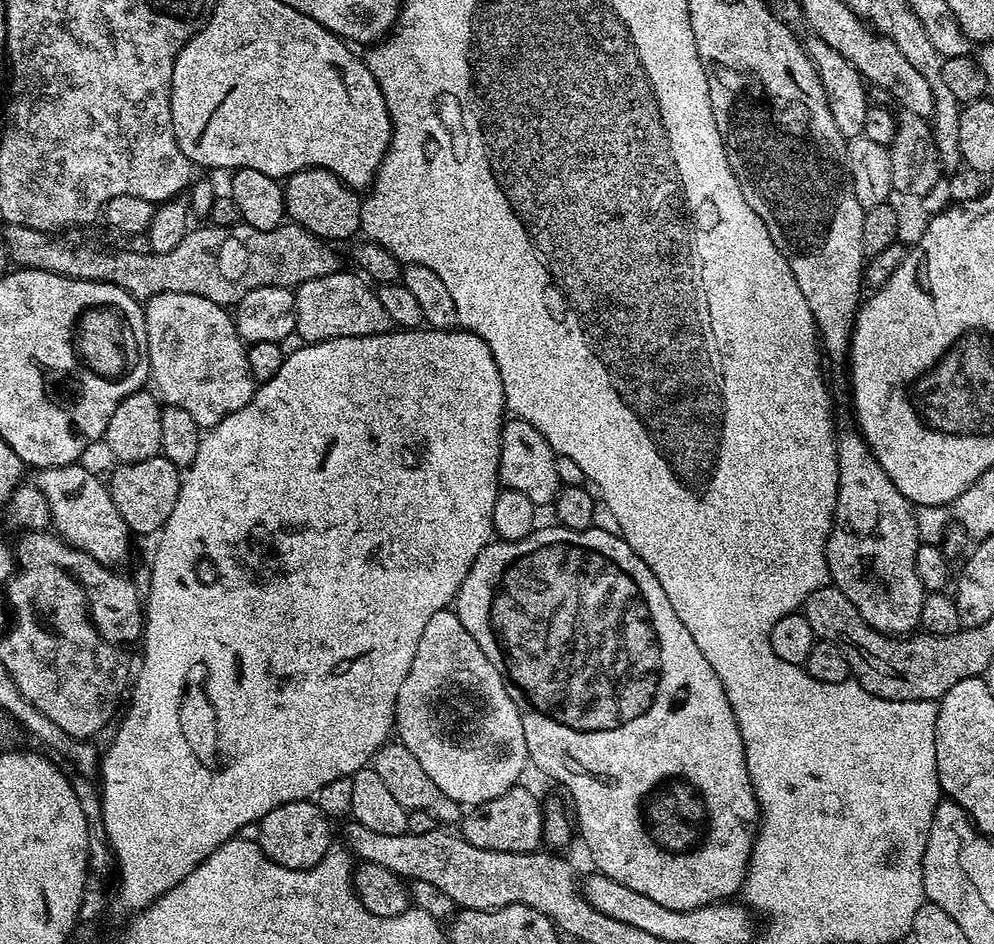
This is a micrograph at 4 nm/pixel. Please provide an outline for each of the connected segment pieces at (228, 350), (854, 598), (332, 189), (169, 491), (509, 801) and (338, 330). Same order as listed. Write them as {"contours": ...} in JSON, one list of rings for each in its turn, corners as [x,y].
{"contours":[[[[163,292],[149,298],[143,309],[150,380],[153,385],[156,383],[155,391],[169,405],[186,410],[201,430],[207,430],[222,422],[222,418],[234,414],[234,410],[242,410],[242,406],[250,402],[254,381],[250,374],[248,349],[238,334],[233,313],[225,305],[210,302],[210,298],[198,298],[198,294]]],[[[859,431],[839,433],[836,436],[838,458],[838,498],[836,511],[832,513],[832,529],[826,542],[828,578],[836,589],[858,610],[858,614],[874,630],[887,636],[907,637],[920,628],[922,604],[926,595],[922,581],[918,579],[918,550],[921,546],[920,531],[914,506],[890,482],[886,470],[874,458],[870,446]]],[[[325,168],[298,170],[283,181],[282,187],[287,219],[302,226],[310,234],[320,237],[321,240],[337,242],[336,240],[348,240],[360,232],[361,197],[334,174],[330,174],[330,170]]],[[[164,455],[132,464],[120,462],[115,466],[117,468],[113,470],[112,477],[107,477],[106,483],[113,502],[118,506],[118,514],[122,514],[128,524],[129,533],[137,537],[159,533],[166,518],[170,518],[170,510],[174,510],[174,502],[178,502],[181,469]]],[[[517,786],[506,790],[493,800],[469,807],[463,813],[458,825],[459,835],[463,836],[470,846],[478,846],[482,850],[498,850],[499,852],[534,852],[541,847],[544,835],[544,811],[541,797],[536,797],[525,786]]],[[[341,270],[334,274],[326,274],[295,289],[295,335],[301,336],[301,341],[317,344],[330,338],[358,338],[393,331],[390,314],[382,310],[382,302],[378,302],[373,285],[355,271],[352,272]]]]}

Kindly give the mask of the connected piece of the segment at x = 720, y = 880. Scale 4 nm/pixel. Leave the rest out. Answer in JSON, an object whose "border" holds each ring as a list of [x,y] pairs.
{"border":[[[601,526],[586,530],[551,527],[537,527],[526,538],[496,538],[489,542],[482,554],[474,558],[474,566],[470,566],[470,574],[466,574],[466,582],[462,582],[456,595],[454,610],[462,626],[470,630],[470,638],[478,642],[482,654],[494,662],[498,674],[502,674],[502,682],[506,682],[506,694],[510,694],[510,698],[514,698],[514,706],[518,706],[529,761],[537,764],[550,779],[557,780],[572,795],[571,807],[578,825],[578,836],[584,839],[596,863],[595,871],[601,876],[614,878],[614,882],[622,882],[622,886],[630,886],[630,890],[638,890],[638,894],[646,894],[646,898],[666,906],[666,910],[685,912],[727,901],[744,887],[748,859],[760,823],[760,803],[750,782],[742,734],[738,730],[734,710],[730,710],[730,698],[726,698],[726,690],[722,690],[718,674],[714,674],[694,638],[690,638],[690,630],[686,630],[678,614],[674,614],[674,606],[670,606],[666,590],[662,590],[658,578],[654,578],[650,566],[630,550],[623,536],[615,531],[607,532]]]}

